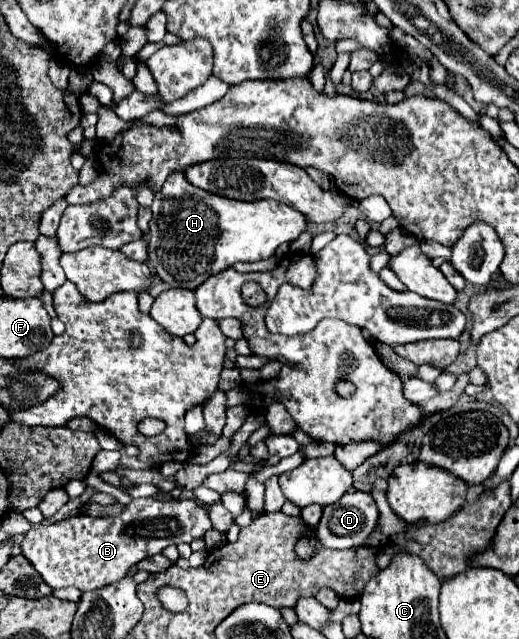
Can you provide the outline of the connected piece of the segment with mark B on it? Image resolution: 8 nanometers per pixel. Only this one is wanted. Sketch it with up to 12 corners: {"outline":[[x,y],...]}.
{"outline":[[196,500],[32,526],[22,552],[52,588],[104,588],[212,528]]}

